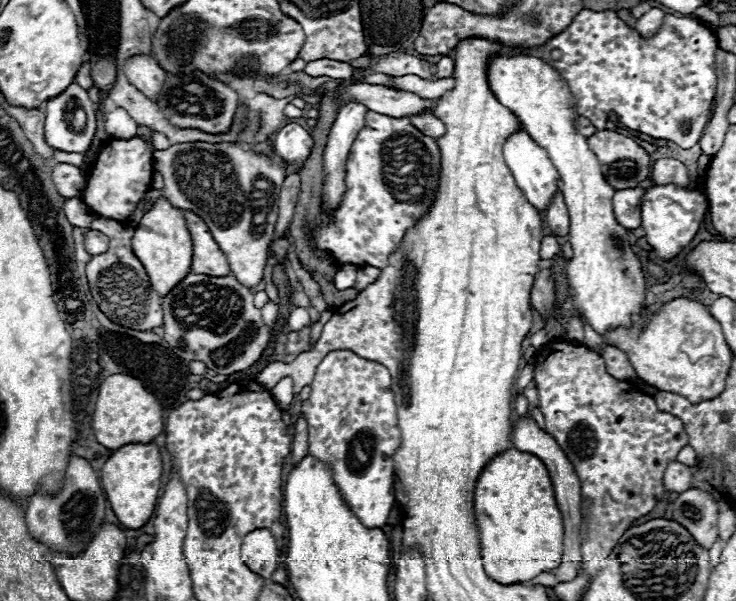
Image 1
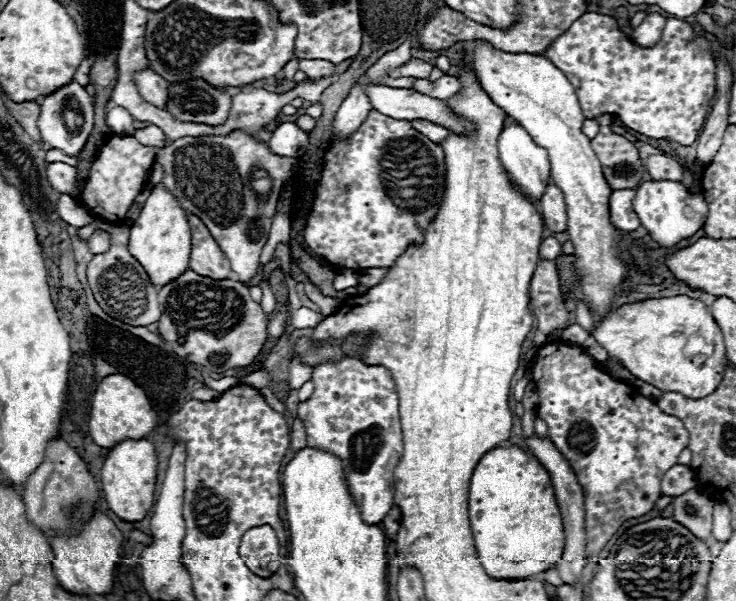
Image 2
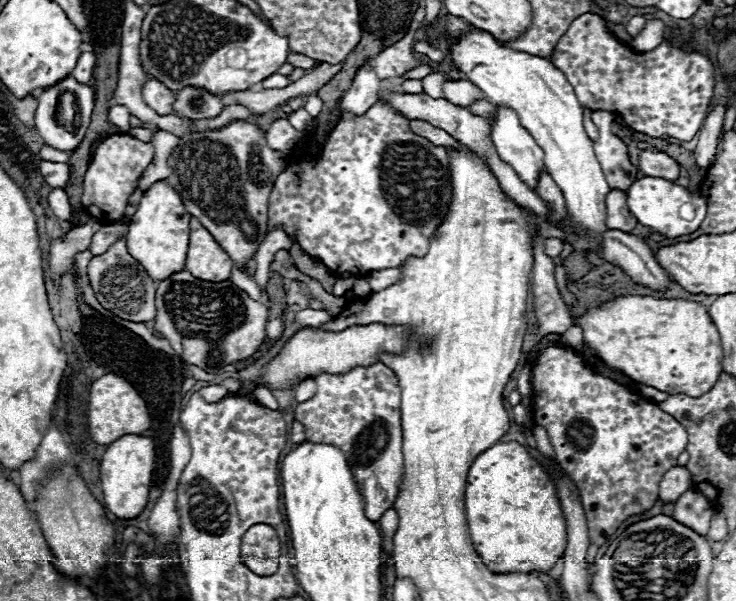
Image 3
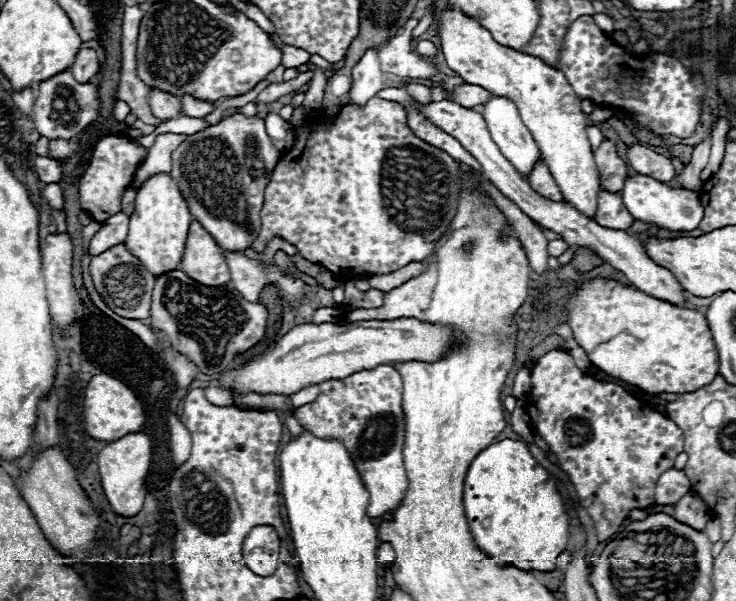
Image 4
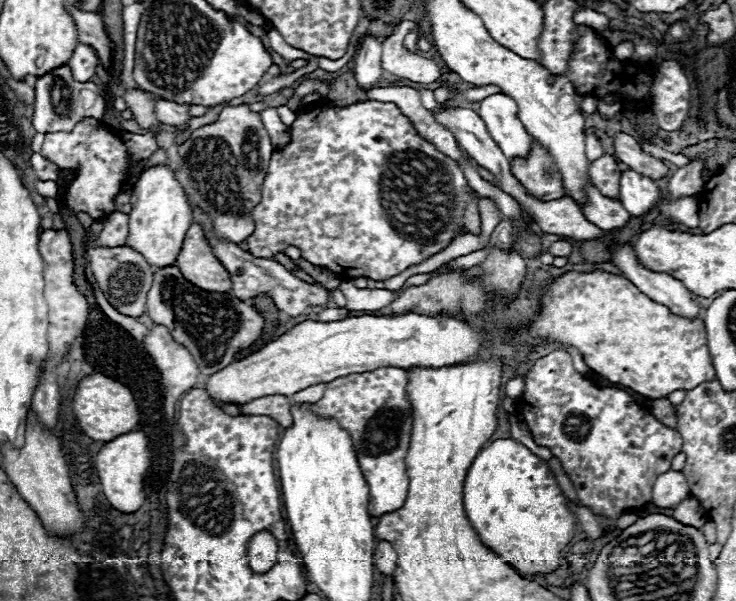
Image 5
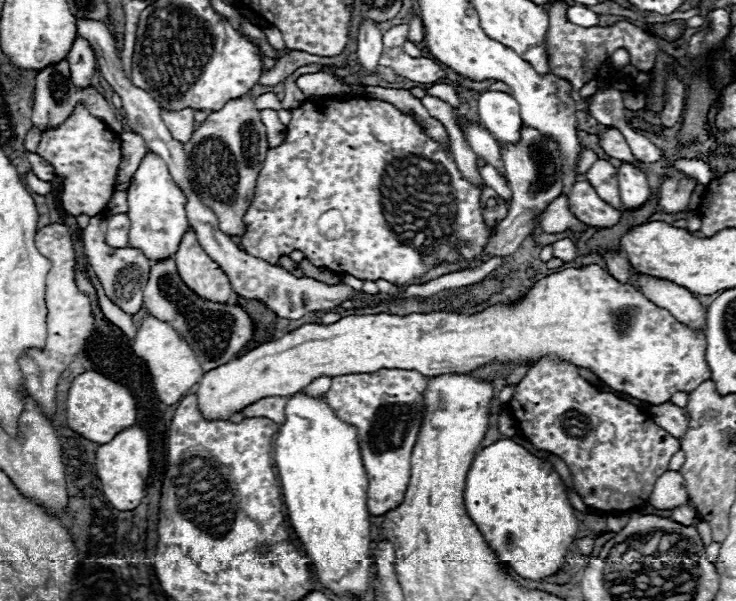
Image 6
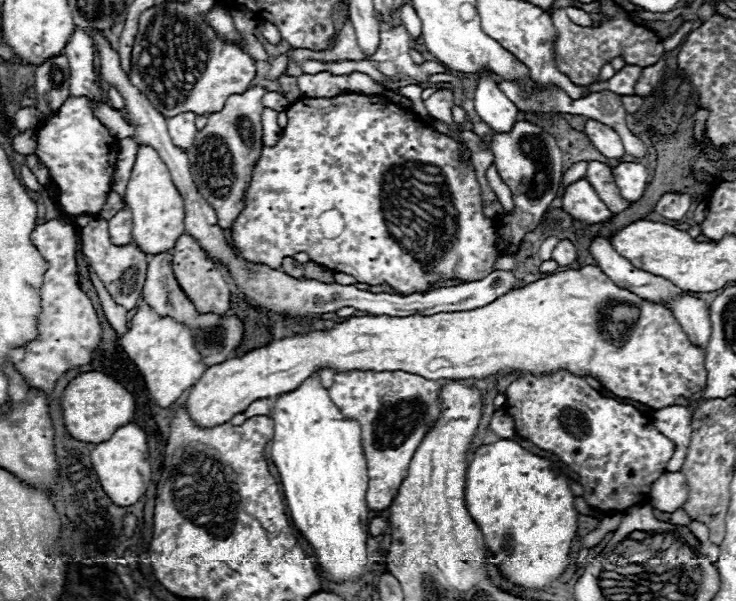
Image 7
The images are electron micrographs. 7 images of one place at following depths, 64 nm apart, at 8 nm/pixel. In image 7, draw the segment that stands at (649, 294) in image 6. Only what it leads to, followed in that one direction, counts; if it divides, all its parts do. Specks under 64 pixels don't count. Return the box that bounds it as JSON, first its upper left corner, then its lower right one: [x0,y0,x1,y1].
[668,296,712,350]

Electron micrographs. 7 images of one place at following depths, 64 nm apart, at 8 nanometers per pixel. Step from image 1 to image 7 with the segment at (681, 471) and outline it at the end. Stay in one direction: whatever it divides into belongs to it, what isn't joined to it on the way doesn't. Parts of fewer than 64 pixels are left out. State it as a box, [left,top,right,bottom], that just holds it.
[650,472,688,512]

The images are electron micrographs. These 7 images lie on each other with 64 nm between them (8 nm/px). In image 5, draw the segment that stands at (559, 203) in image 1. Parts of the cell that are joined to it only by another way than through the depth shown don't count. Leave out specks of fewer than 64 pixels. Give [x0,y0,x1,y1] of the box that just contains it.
[510,140,564,202]

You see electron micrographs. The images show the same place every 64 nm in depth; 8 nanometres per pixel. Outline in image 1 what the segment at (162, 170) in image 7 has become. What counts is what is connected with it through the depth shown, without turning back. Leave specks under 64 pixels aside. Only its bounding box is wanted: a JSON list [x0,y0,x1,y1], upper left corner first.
[132,196,192,296]

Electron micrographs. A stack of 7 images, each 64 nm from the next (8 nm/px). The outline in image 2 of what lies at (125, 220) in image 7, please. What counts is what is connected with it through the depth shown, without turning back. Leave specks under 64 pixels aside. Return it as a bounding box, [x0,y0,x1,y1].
[88,230,110,254]

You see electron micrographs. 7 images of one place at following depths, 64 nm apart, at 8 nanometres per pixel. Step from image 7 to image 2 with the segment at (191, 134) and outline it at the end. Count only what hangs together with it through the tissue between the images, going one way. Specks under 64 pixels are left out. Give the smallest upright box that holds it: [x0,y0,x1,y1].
[134,68,168,110]

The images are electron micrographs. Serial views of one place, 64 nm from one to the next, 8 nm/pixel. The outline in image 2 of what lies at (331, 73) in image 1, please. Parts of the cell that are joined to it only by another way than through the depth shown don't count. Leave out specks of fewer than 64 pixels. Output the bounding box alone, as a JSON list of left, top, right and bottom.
[298,60,334,78]

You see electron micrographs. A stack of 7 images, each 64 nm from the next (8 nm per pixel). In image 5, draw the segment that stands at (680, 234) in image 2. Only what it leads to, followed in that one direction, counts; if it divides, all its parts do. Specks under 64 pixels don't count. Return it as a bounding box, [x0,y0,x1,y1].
[620,168,700,228]

